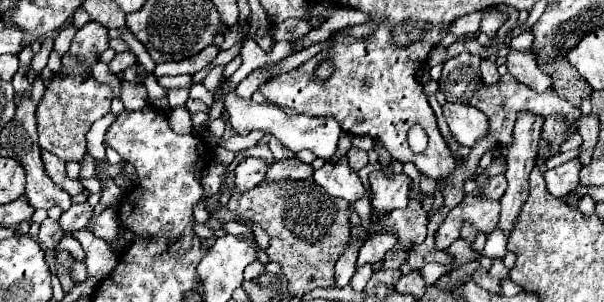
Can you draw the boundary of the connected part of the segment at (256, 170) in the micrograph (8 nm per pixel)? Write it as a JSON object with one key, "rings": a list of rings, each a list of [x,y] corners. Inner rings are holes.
{"rings":[[[245,158],[237,164],[237,168],[233,170],[235,176],[235,190],[239,194],[255,188],[259,182],[265,180],[265,170],[267,170],[267,162],[261,158]]]}

